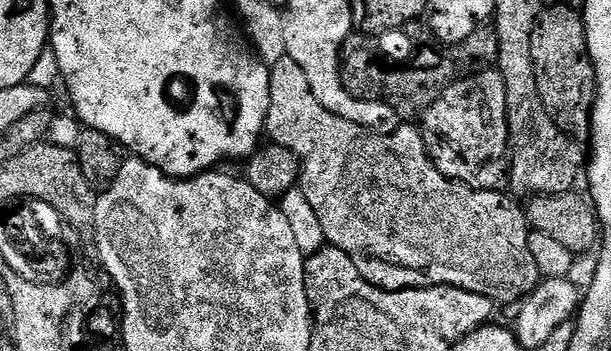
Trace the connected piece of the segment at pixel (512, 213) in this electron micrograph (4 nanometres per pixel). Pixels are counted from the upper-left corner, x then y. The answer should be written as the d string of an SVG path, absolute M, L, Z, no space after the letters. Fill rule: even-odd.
M285 55L276 64L270 65L271 85L269 86L269 114L267 115L266 135L270 143L279 144L283 148L288 148L290 152L295 153L299 159L299 183L298 187L302 188L305 198L309 198L309 206L313 206L313 211L321 222L321 230L325 230L327 235L327 244L333 248L340 248L343 252L349 252L356 257L372 256L375 260L384 260L387 264L396 264L399 268L411 272L408 276L403 276L397 282L399 288L460 288L469 290L473 294L481 294L485 298L495 301L496 305L503 304L514 305L516 302L522 302L539 287L541 277L537 268L537 261L533 258L532 251L529 250L529 238L532 229L527 223L526 211L515 200L510 200L504 193L499 190L488 190L485 188L469 188L465 184L451 180L432 162L431 157L427 154L427 147L423 141L422 131L415 128L414 123L400 123L399 129L393 134L381 134L372 132L369 128L357 126L357 122L349 122L345 118L337 118L317 98L313 98L313 90L309 86L309 78L305 78L305 70L293 62L293 58Z

